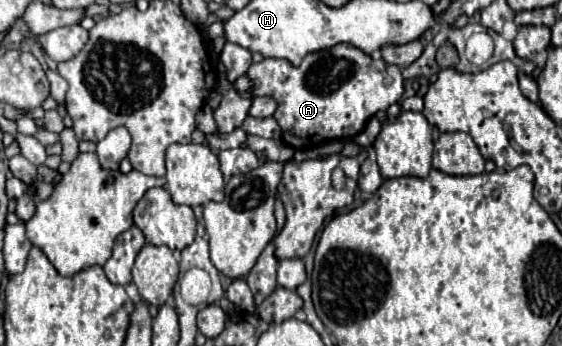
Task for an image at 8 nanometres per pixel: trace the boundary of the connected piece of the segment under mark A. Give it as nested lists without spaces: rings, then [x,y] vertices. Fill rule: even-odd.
[[[337,43],[337,47],[309,53],[299,67],[293,67],[285,59],[263,59],[261,63],[253,63],[247,73],[255,81],[253,95],[269,95],[277,101],[273,117],[283,129],[283,141],[295,149],[315,149],[333,139],[353,139],[377,111],[387,111],[393,103],[399,103],[404,92],[401,67],[385,63],[379,55],[365,55],[361,49],[349,47],[349,43]]]

